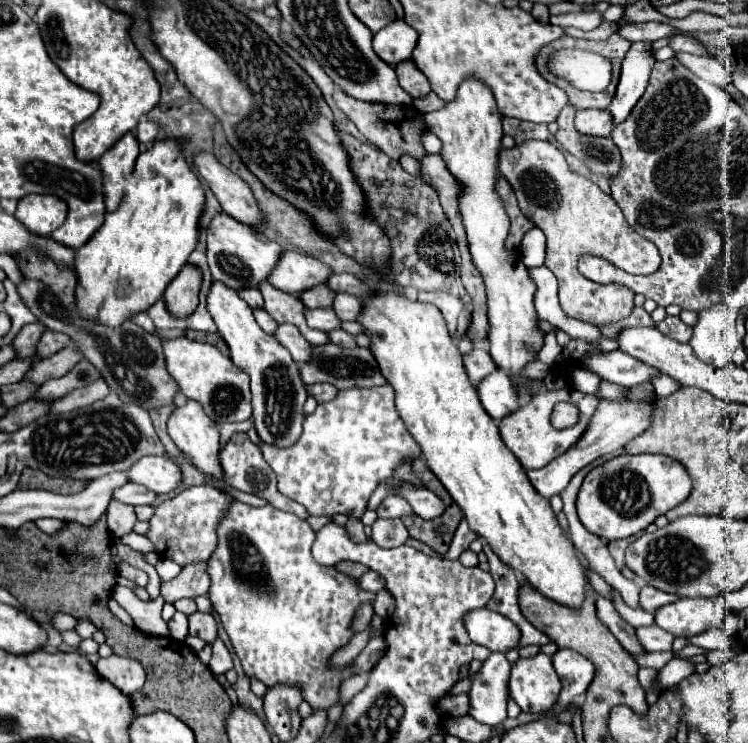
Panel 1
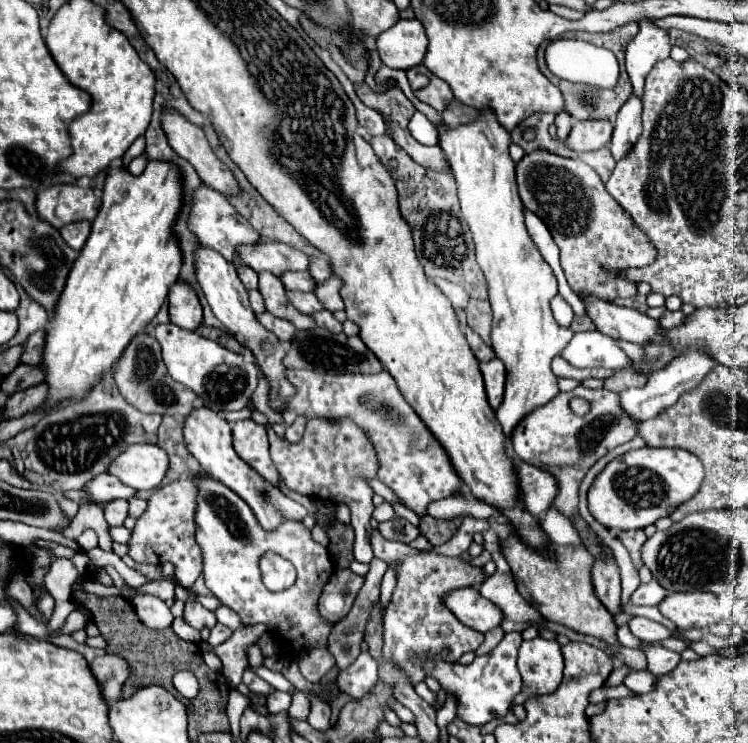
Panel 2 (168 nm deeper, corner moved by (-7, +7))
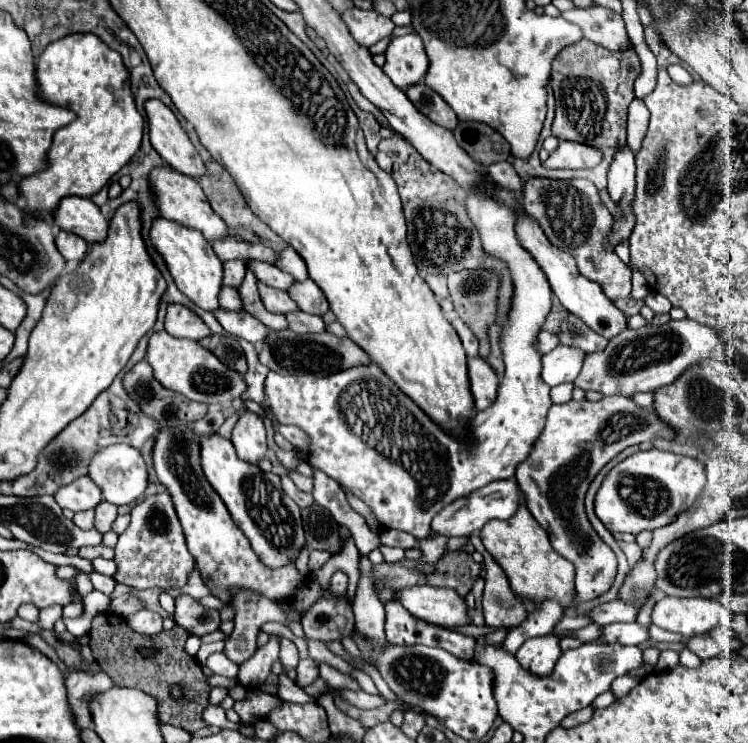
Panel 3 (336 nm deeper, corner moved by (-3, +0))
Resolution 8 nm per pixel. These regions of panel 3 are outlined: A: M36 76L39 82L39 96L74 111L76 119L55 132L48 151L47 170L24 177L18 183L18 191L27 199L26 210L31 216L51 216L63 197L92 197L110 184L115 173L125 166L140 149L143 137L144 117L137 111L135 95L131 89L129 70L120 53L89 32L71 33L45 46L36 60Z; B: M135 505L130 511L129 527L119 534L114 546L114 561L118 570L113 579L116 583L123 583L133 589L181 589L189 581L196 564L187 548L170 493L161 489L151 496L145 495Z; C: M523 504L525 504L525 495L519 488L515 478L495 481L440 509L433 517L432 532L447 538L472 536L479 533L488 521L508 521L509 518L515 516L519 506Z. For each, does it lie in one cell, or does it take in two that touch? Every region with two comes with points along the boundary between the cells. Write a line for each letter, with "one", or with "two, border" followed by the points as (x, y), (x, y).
A: one
B: one
C: one

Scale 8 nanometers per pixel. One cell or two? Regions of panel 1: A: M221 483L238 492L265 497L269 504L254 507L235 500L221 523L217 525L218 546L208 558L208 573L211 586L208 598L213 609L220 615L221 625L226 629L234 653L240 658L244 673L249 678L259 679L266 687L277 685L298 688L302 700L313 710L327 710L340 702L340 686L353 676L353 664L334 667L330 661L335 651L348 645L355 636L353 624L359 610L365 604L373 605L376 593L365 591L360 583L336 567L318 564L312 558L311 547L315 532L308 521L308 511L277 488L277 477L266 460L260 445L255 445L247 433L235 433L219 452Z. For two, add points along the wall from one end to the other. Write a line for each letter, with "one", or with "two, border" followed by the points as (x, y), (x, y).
A: two, border (269, 504), (274, 504), (278, 508), (293, 512), (304, 519)

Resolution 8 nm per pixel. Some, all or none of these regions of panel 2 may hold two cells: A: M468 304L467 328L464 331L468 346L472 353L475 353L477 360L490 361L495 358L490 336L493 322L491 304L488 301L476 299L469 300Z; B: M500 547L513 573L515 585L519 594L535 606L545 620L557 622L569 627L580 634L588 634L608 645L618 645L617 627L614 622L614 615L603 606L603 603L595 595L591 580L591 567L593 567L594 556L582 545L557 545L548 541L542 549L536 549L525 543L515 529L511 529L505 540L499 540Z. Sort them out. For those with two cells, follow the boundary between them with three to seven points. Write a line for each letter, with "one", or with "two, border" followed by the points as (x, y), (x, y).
A: two, border (467, 325), (479, 336), (491, 346)
B: one

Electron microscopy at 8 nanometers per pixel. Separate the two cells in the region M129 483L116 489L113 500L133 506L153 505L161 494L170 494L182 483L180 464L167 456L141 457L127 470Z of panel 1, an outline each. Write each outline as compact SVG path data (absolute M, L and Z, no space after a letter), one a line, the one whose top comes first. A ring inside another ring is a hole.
M167 456L141 457L127 470L129 482L134 482L156 494L170 494L182 483L180 464Z
M129 482L114 491L113 500L133 506L144 506L153 505L158 499L158 496L160 495L142 485Z

